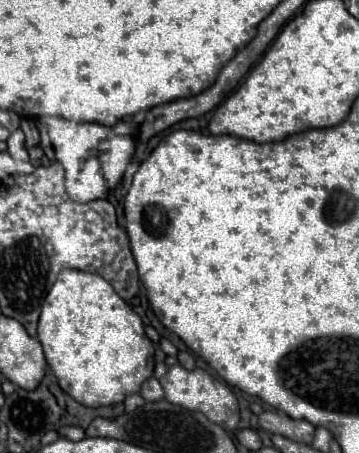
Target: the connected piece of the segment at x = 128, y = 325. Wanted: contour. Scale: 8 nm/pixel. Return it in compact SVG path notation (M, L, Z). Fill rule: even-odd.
M76 269L60 271L56 283L42 303L38 341L44 347L46 361L52 367L62 391L88 407L122 403L130 393L138 393L142 383L152 377L154 371L154 347L144 333L142 319L124 303L114 287L96 273Z

